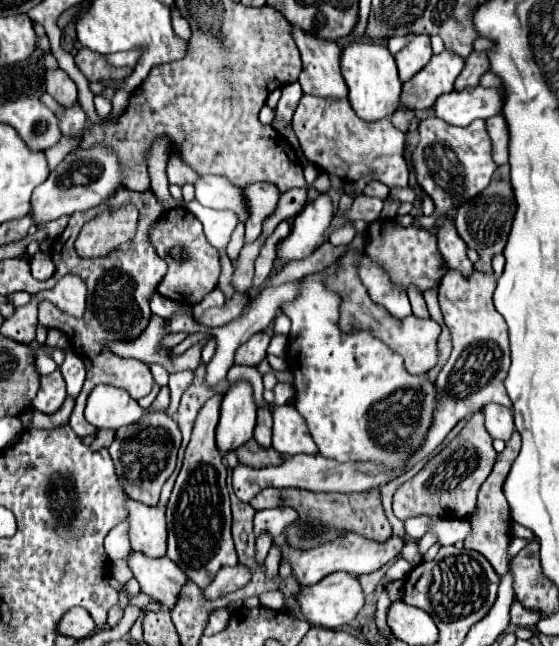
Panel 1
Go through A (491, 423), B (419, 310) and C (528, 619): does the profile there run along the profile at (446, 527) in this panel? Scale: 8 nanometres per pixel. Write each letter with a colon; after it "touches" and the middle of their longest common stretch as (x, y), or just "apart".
A: apart
B: apart
C: apart

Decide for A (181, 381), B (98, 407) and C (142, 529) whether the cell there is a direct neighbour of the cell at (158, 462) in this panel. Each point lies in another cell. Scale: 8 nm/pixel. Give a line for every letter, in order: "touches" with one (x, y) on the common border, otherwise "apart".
A: touches (169, 415)
B: touches (133, 422)
C: touches (142, 502)

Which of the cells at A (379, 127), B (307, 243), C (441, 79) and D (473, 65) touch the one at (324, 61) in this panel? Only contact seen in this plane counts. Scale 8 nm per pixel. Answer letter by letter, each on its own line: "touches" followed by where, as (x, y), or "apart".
A: touches (325, 98)
B: apart
C: apart
D: apart

